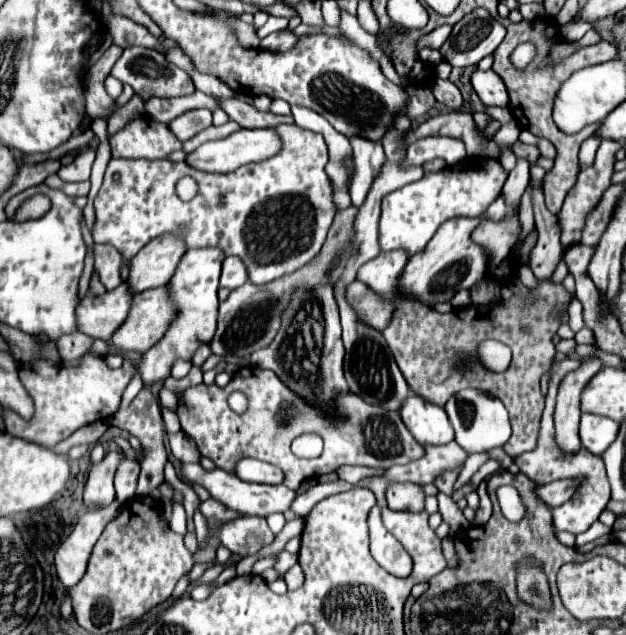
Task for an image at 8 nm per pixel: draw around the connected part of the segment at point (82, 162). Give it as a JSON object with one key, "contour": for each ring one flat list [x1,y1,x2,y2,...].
{"contour":[[84,149,84,151,74,159,74,163,70,163,70,165,66,165,66,167,60,167,60,171,58,171,56,175,58,175,62,181,88,181,94,159,96,159,96,151,94,151,94,149]]}

